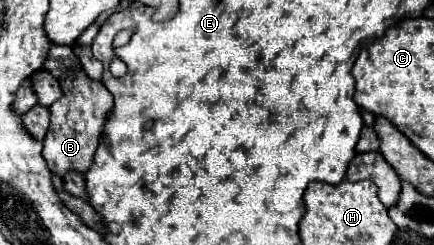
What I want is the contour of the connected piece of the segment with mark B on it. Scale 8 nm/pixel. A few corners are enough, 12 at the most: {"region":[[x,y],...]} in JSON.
{"region":[[81,67],[59,77],[43,139],[49,169],[85,173],[113,97]]}

